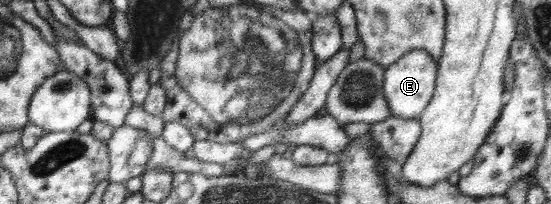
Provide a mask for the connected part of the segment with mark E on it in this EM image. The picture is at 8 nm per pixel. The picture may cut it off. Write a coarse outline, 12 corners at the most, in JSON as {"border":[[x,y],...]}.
{"border":[[410,50],[384,72],[390,115],[416,118],[432,99],[438,64]]}

